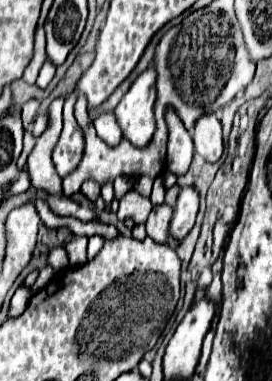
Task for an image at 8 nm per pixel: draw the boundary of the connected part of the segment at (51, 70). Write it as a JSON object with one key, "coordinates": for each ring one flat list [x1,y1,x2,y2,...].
{"coordinates":[[46,61,46,63,44,63,44,67,40,69,40,75,38,75,36,85,38,85,40,89,46,89,46,87,48,87,48,83,52,81,54,73,56,73,56,67,54,67,50,61]]}

